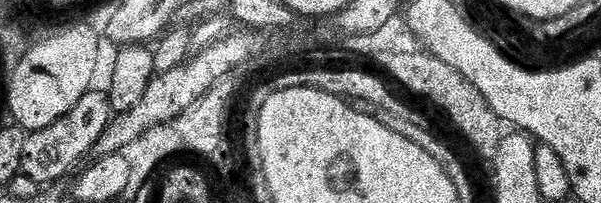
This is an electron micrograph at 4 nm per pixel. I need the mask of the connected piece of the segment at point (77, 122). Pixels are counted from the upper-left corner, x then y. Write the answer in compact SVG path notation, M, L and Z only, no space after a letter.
M105 91L86 92L84 98L80 98L80 102L76 102L68 114L64 114L64 118L56 118L52 126L44 126L44 130L36 130L27 135L21 175L41 186L54 186L62 182L58 180L64 179L70 171L73 173L87 159L85 156L89 157L93 153L104 130L108 130L111 119L109 95Z

